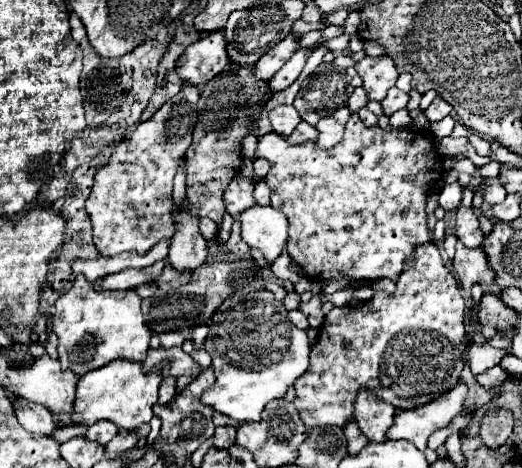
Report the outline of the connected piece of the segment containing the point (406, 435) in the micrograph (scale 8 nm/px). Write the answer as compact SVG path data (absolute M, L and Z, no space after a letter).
M455 385L445 397L437 397L433 405L425 405L425 409L413 409L413 413L401 413L397 409L395 423L389 431L389 439L405 439L413 441L413 445L421 451L427 447L427 439L433 431L447 427L453 417L463 413L463 401L467 397L467 385Z

